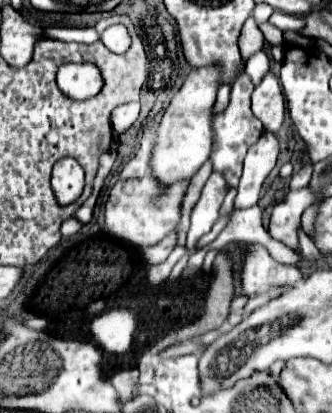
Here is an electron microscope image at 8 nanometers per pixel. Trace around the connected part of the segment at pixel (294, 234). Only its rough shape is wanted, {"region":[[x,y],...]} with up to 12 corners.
{"region":[[308,187],[288,191],[274,207],[270,235],[298,249],[302,209],[314,203]]}

